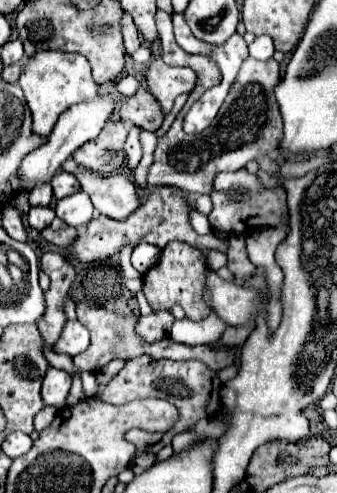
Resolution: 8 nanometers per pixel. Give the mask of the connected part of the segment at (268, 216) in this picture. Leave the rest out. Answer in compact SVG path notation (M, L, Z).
M246 168L238 172L218 174L210 198L214 204L214 210L210 214L210 224L212 228L220 228L224 232L244 232L244 230L252 232L262 224L280 224L284 220L284 210L288 210L284 188L262 190L256 176L250 174Z

